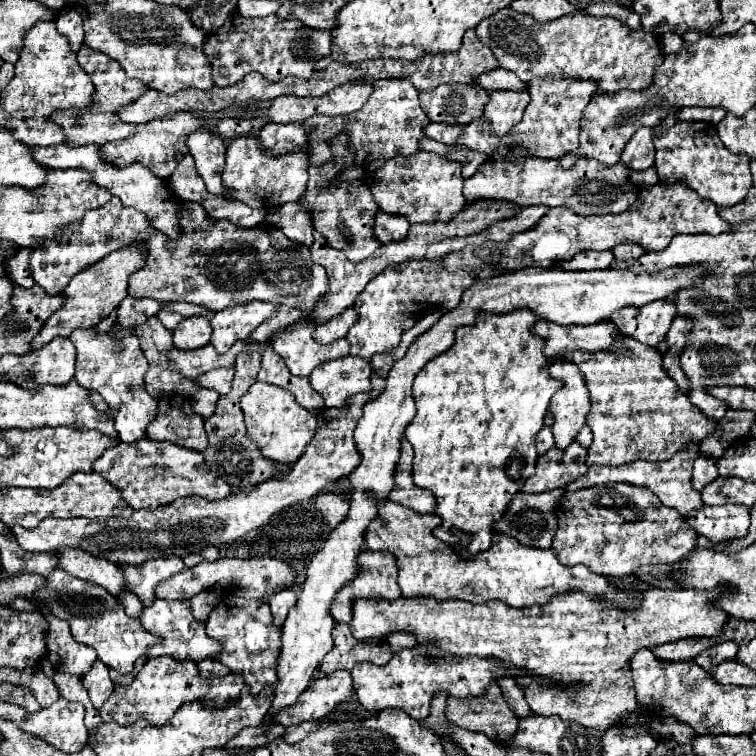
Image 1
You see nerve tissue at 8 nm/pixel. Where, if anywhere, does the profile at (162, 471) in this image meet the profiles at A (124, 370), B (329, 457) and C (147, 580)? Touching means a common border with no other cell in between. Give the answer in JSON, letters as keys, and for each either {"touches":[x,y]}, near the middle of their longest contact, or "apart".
{"A":{"touches":[134,441]},"B":{"touches":[185,496]},"C":"apart"}

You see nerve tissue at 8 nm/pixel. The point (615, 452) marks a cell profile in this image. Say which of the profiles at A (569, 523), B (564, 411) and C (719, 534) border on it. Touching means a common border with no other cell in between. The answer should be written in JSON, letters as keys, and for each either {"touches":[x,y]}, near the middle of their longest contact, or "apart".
{"A":"apart","B":{"touches":[584,382]},"C":"apart"}

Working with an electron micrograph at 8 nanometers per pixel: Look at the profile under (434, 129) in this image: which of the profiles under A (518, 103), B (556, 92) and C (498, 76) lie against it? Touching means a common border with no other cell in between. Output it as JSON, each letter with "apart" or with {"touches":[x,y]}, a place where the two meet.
{"A":"apart","B":{"touches":[460,135]},"C":"apart"}

